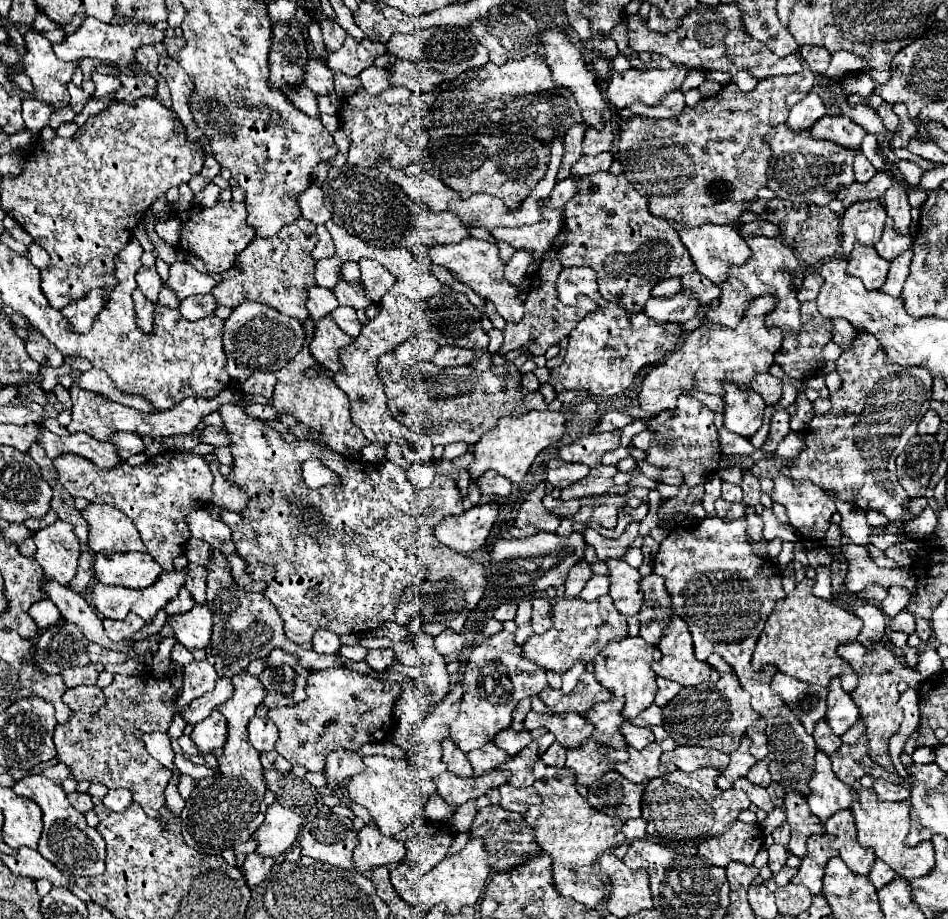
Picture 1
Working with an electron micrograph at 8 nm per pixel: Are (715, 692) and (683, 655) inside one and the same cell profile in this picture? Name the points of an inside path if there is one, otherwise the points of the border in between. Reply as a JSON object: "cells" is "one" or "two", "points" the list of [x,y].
{"cells":"two","points":[[683,687],[700,686],[709,682],[715,683],[719,679],[718,671],[706,662]]}

